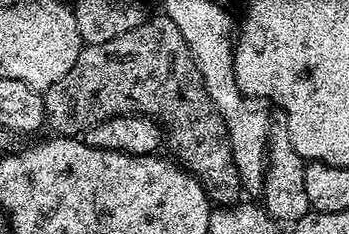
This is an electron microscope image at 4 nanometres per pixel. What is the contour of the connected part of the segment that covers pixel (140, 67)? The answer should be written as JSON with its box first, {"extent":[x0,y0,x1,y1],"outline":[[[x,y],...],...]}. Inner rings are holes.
{"extent":[42,16,241,204],"outline":[[[151,16],[137,28],[117,36],[117,40],[105,40],[105,44],[92,46],[84,45],[73,68],[69,68],[69,72],[65,72],[61,80],[42,91],[42,95],[46,125],[52,126],[55,129],[52,131],[59,136],[82,135],[93,124],[118,114],[140,113],[162,120],[169,127],[169,142],[175,145],[175,150],[179,153],[178,161],[202,182],[212,203],[231,204],[240,197],[238,194],[241,194],[241,183],[237,164],[233,164],[233,148],[229,144],[227,125],[219,109],[212,104],[199,66],[189,52],[189,44],[185,44],[185,36],[177,32],[177,24],[173,24],[173,20],[165,16]]]}

